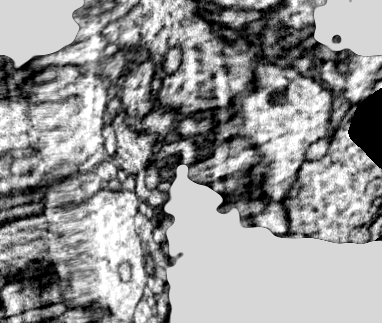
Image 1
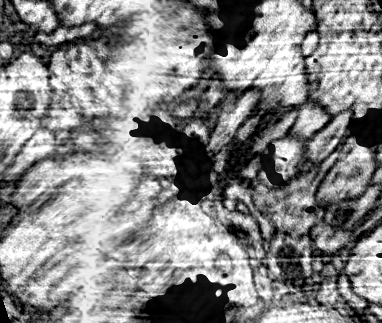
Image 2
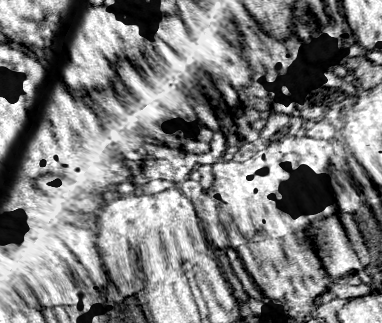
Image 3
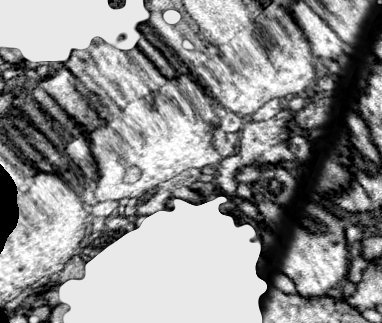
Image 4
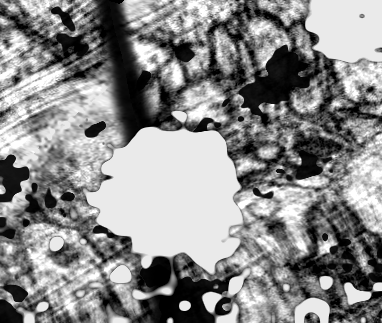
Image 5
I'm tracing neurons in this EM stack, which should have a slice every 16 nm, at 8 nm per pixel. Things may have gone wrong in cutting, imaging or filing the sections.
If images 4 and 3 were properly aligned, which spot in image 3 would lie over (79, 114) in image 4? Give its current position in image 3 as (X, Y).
(336, 234)

